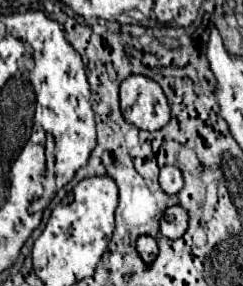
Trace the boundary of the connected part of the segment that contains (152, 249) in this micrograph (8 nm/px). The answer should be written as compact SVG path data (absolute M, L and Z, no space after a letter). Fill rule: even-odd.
M141 235L137 239L137 251L145 263L153 263L157 253L159 253L159 245L151 235Z

